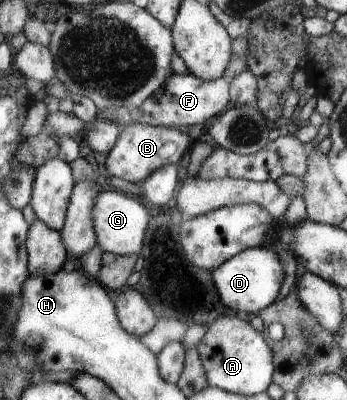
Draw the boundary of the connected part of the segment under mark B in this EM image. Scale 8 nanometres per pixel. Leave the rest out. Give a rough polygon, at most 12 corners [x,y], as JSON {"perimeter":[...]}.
{"perimeter":[[129,124],[106,155],[111,177],[136,184],[176,164],[178,127]]}

